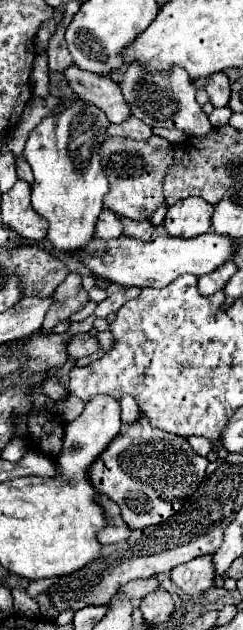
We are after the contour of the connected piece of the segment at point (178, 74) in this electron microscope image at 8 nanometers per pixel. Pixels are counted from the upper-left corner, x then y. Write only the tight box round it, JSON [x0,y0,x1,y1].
[119,64,211,136]

